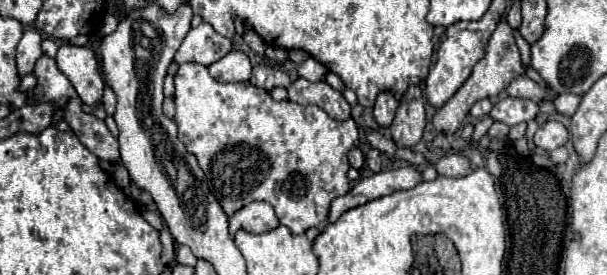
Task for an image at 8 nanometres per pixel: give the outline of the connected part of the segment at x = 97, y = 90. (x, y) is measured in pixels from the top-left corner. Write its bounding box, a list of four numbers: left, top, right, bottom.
[56,35,104,105]

